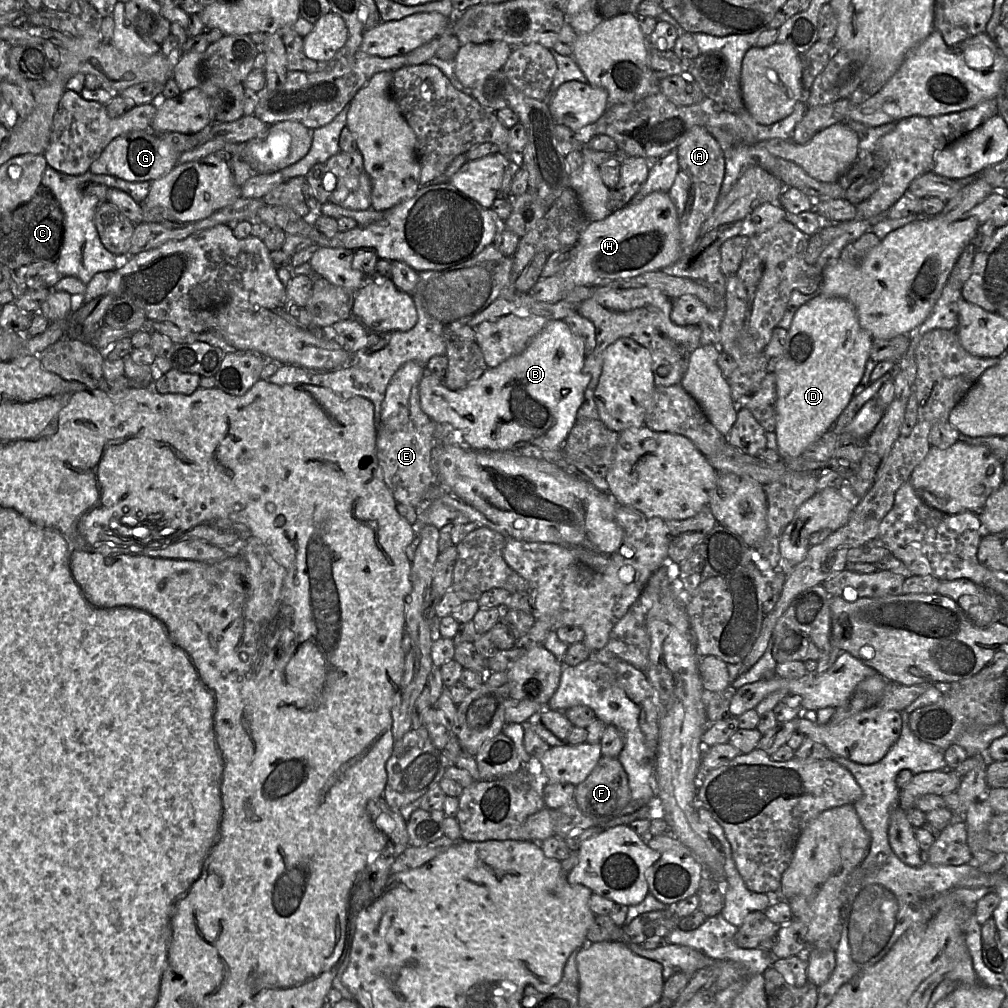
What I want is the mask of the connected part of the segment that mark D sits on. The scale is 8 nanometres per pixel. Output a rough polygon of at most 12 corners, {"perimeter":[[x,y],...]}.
{"perimeter":[[844,298],[796,311],[777,384],[777,452],[831,429],[870,359]]}

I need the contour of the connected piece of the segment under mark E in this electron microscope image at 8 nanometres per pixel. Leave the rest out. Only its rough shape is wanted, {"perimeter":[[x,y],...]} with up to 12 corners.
{"perimeter":[[426,367],[389,382],[376,455],[398,502],[417,507],[435,483],[435,422],[421,408]]}

